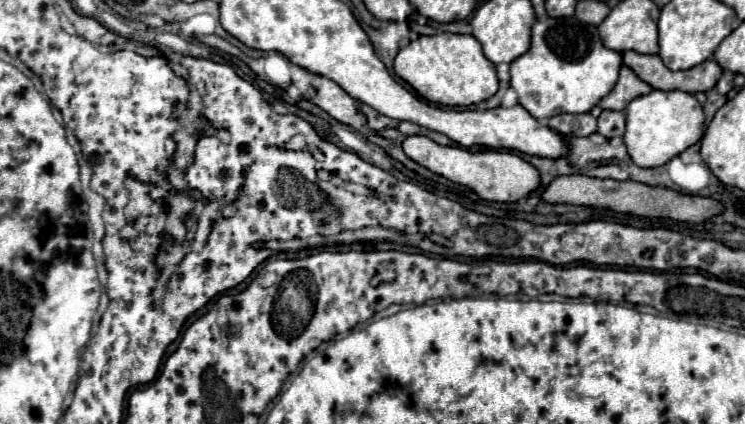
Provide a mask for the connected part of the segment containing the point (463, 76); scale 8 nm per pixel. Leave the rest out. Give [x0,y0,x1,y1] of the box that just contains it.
[393,32,499,106]

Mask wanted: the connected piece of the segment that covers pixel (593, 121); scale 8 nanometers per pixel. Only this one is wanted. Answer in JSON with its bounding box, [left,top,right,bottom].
[547,112,597,138]

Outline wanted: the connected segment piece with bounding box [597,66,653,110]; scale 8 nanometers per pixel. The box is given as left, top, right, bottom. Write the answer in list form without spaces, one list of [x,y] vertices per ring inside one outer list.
[[[623,66],[615,88],[613,88],[605,98],[601,98],[597,106],[599,106],[601,110],[625,110],[627,104],[629,104],[633,98],[643,96],[643,94],[649,94],[651,90],[653,90],[653,88],[651,88],[647,82],[639,80],[631,68]]]

